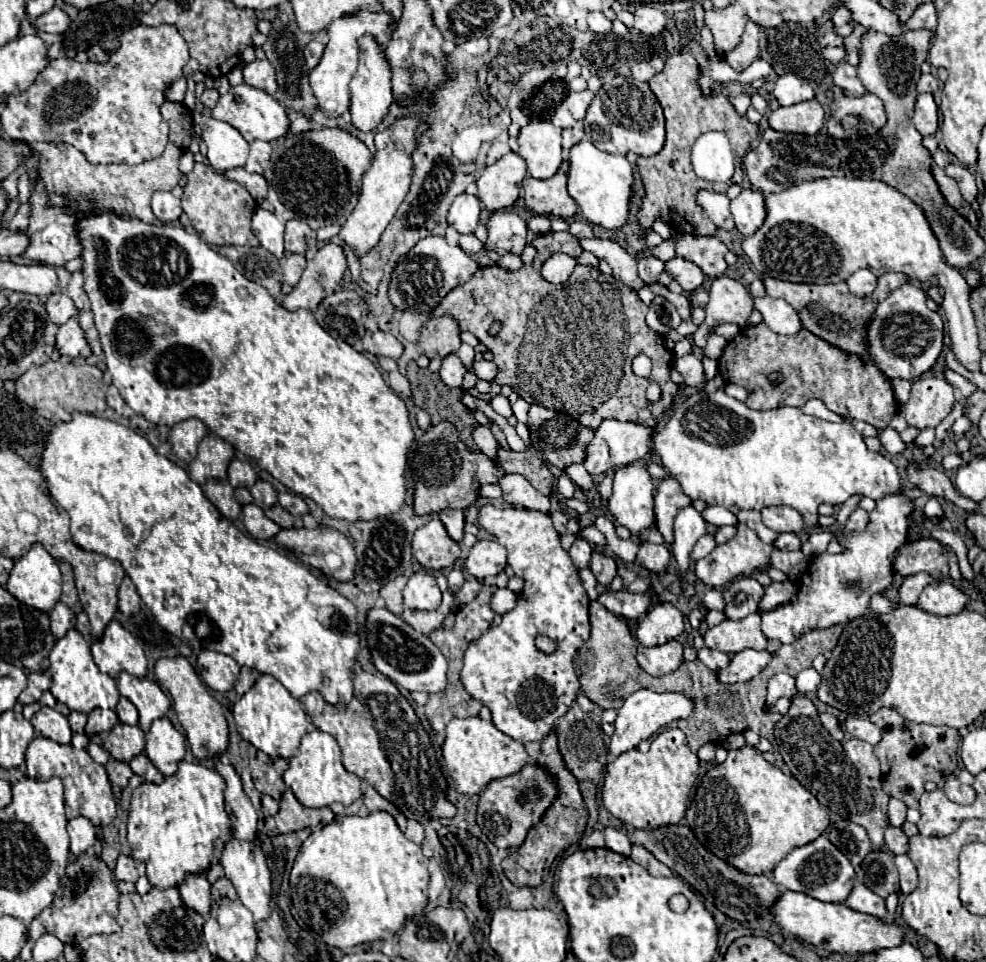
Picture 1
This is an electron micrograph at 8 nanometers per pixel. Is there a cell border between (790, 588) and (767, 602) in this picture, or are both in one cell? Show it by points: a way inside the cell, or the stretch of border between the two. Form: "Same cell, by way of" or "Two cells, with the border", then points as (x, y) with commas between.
Same cell, by way of (778, 597)

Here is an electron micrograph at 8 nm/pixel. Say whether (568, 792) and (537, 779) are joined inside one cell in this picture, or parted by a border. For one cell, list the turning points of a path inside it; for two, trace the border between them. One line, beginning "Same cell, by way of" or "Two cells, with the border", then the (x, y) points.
Two cells, with the border (512, 851), (519, 849), (519, 846), (525, 841), (529, 830), (541, 820), (547, 808), (556, 800), (558, 794), (551, 773), (536, 764)

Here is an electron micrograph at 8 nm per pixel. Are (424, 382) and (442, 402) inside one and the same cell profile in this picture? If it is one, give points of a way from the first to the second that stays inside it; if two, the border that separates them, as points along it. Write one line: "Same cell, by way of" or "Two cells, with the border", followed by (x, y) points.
Same cell, by way of (432, 393)

